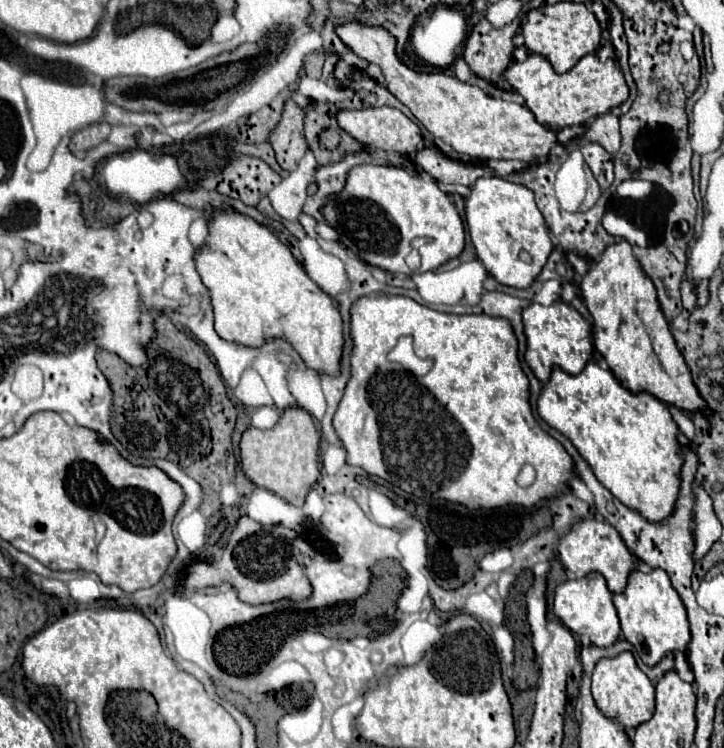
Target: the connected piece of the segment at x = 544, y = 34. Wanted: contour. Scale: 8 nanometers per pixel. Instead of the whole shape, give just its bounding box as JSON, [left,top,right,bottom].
[521,2,601,74]

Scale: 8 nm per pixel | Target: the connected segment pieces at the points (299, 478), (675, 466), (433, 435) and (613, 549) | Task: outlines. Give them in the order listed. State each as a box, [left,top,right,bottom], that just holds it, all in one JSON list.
[[241,408,319,506],[537,360,681,522],[333,294,575,508],[557,518,637,592]]

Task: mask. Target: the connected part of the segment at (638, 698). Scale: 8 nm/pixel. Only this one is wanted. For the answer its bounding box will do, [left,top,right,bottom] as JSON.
[591,652,655,730]

